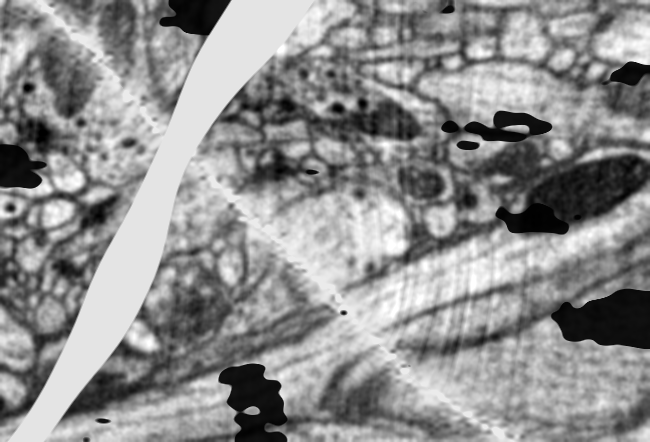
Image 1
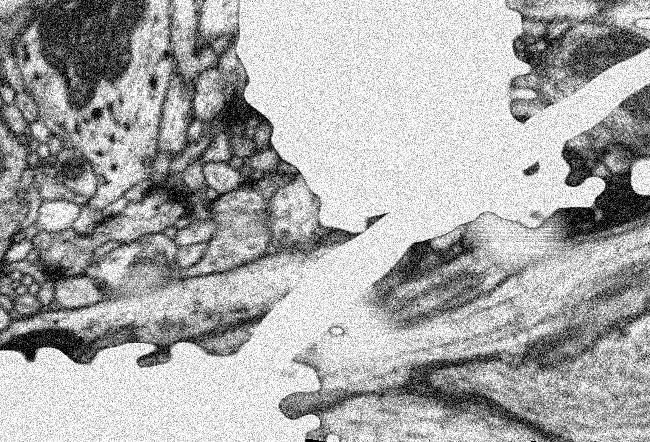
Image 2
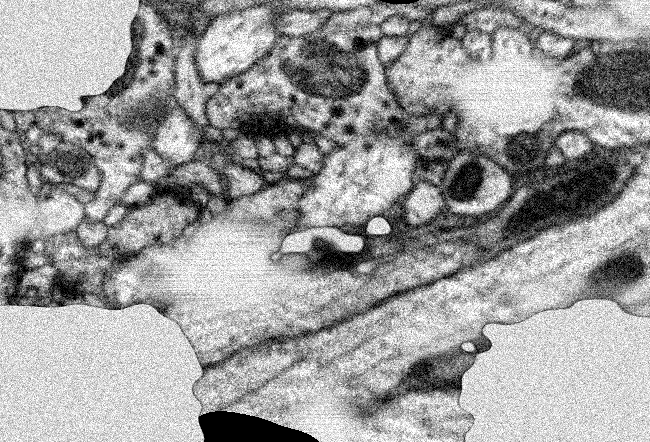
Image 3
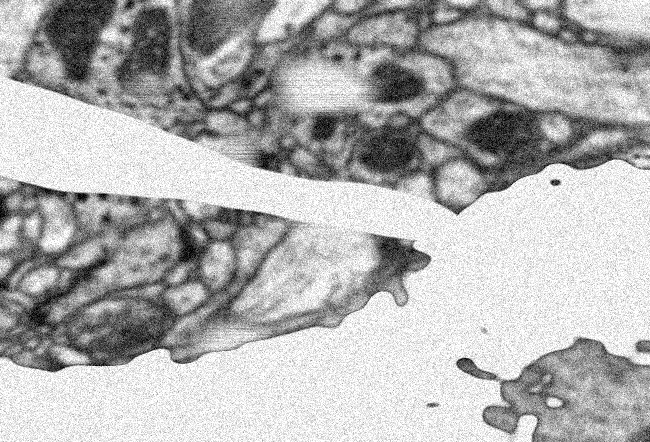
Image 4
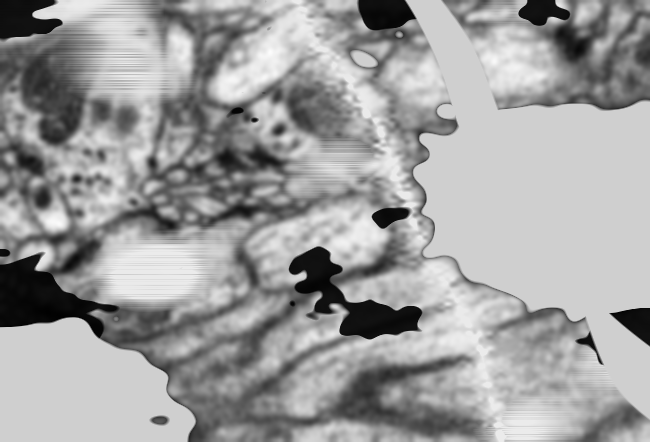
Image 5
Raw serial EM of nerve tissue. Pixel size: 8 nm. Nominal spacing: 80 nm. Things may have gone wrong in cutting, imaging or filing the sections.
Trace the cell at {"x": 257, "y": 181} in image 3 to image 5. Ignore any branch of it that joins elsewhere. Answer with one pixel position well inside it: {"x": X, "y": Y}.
{"x": 205, "y": 205}

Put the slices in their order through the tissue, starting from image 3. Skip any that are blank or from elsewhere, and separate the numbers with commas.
3, 2, 5, 1, 4

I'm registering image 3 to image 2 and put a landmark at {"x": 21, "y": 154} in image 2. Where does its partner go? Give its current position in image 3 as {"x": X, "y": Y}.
{"x": 14, "y": 151}

